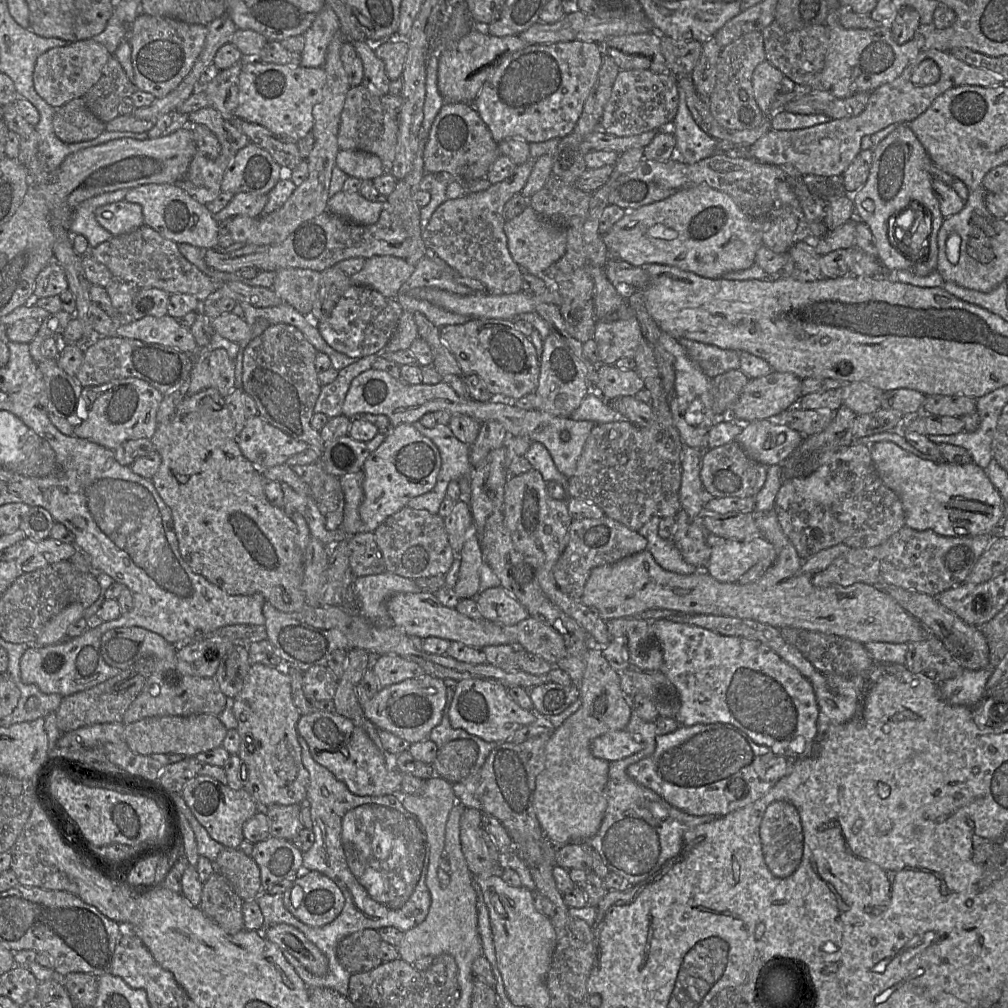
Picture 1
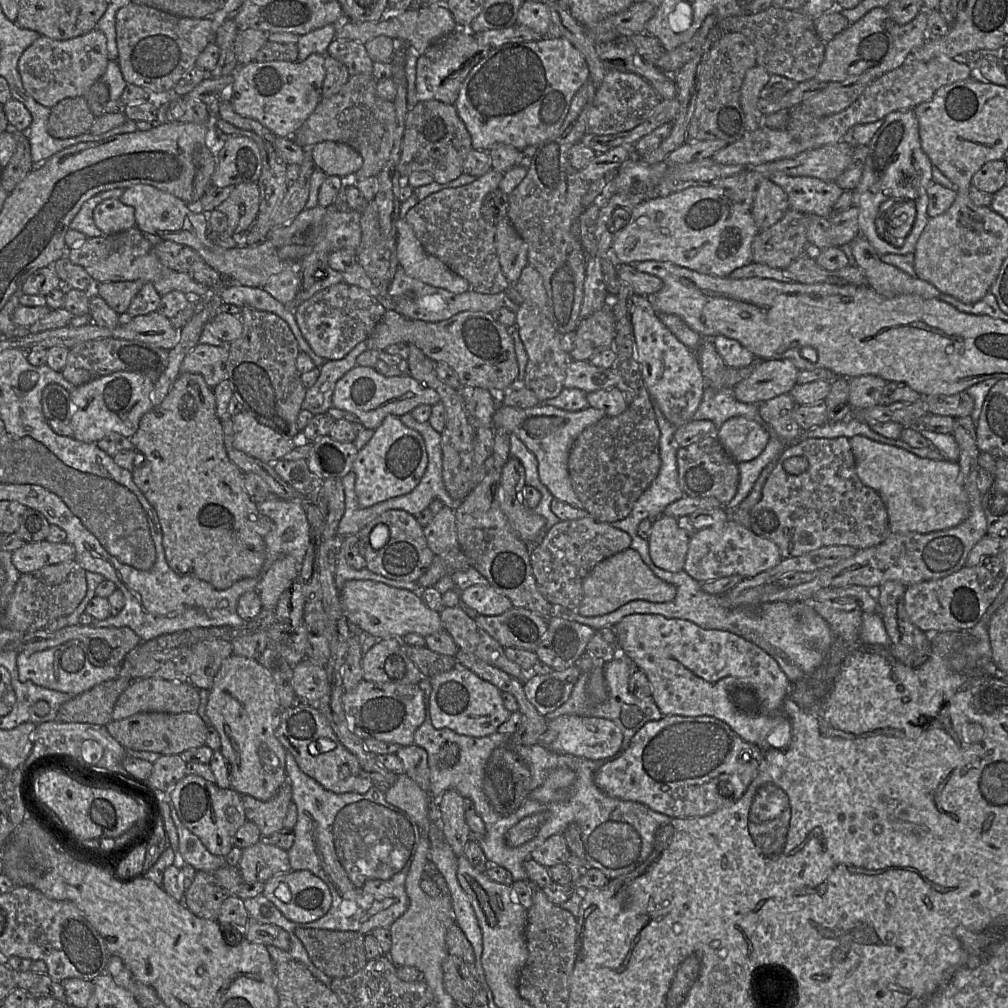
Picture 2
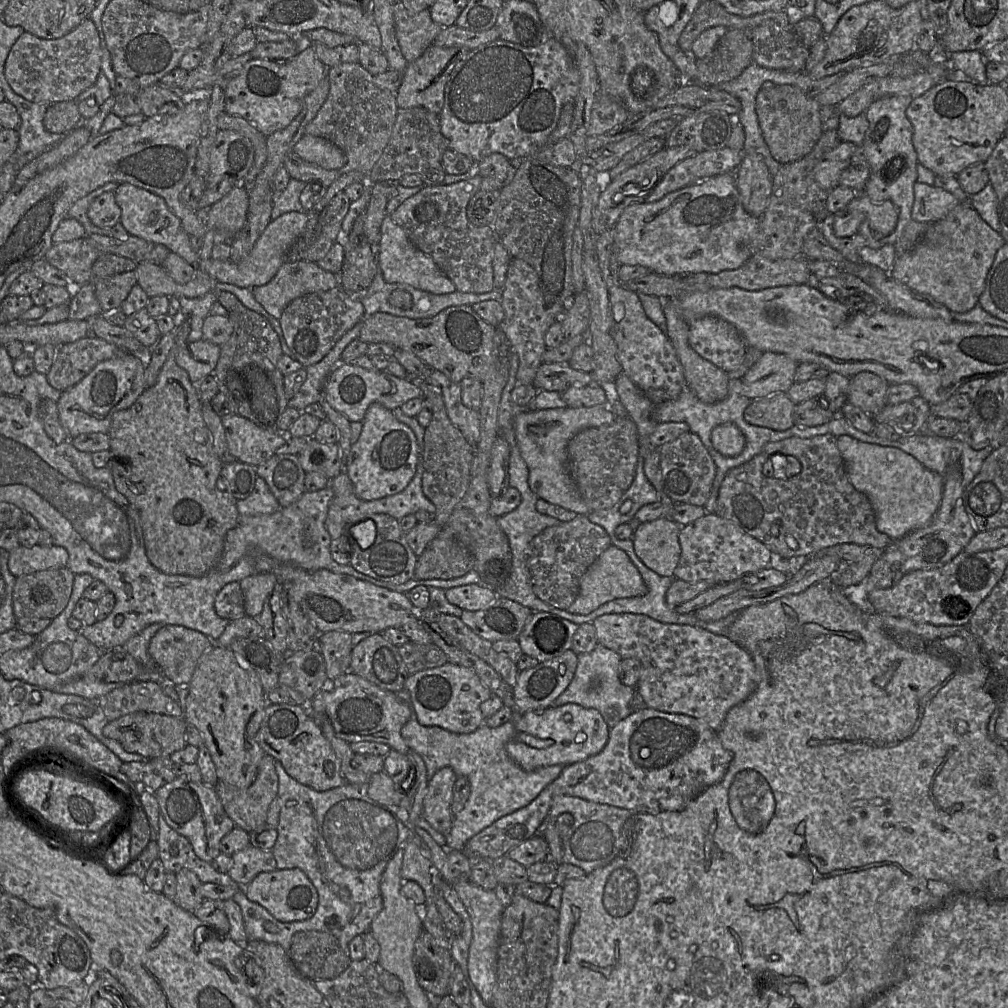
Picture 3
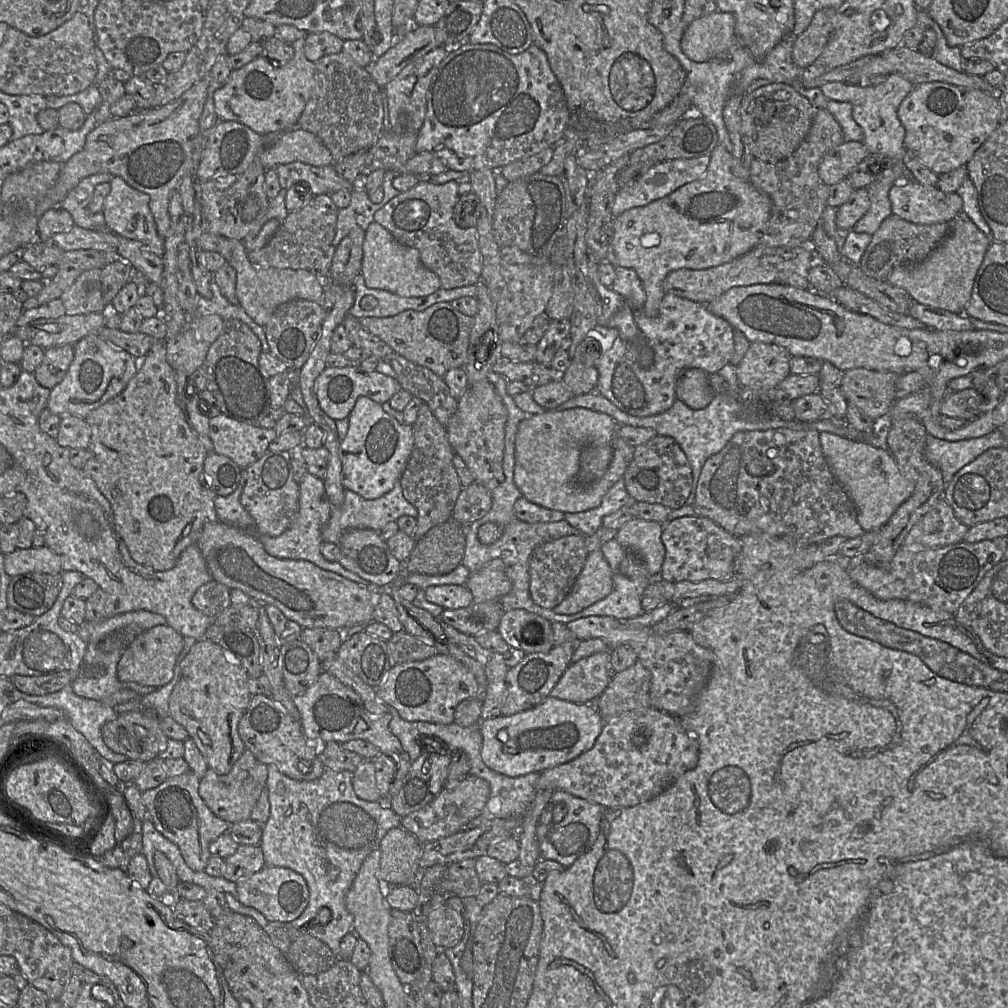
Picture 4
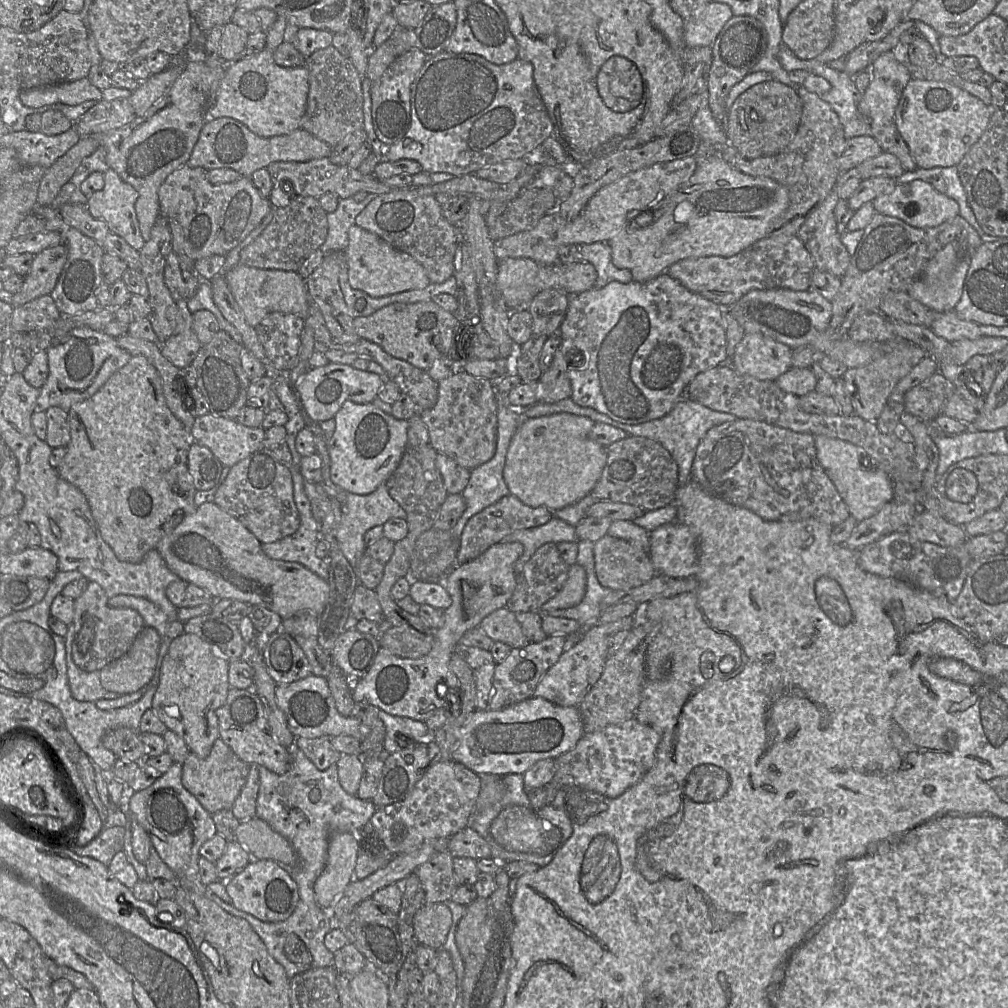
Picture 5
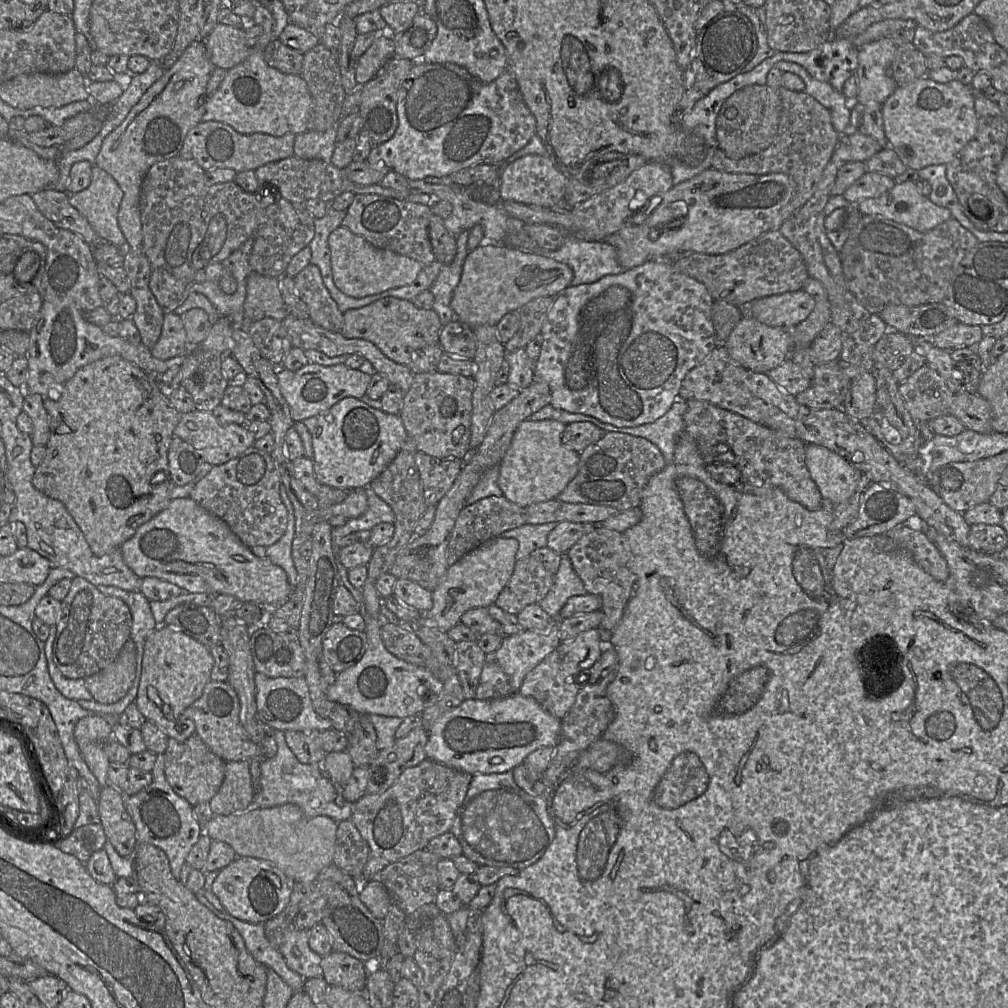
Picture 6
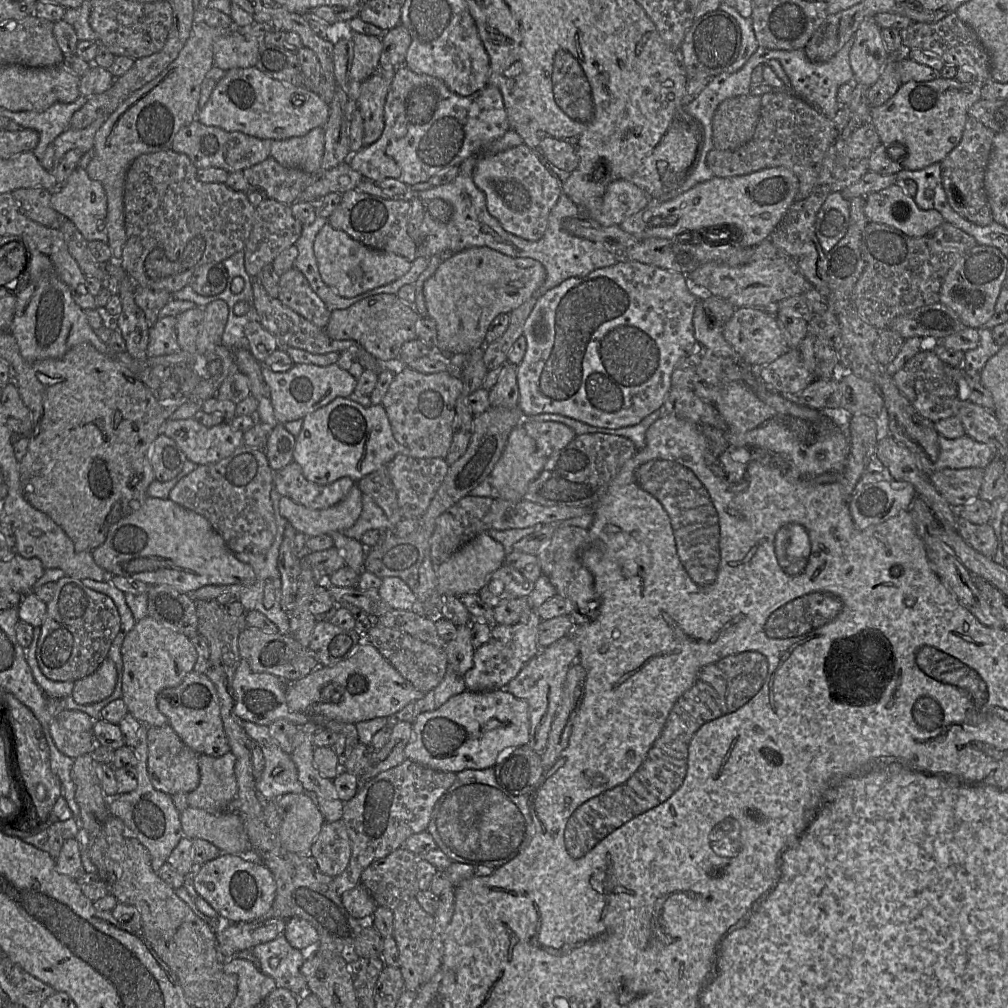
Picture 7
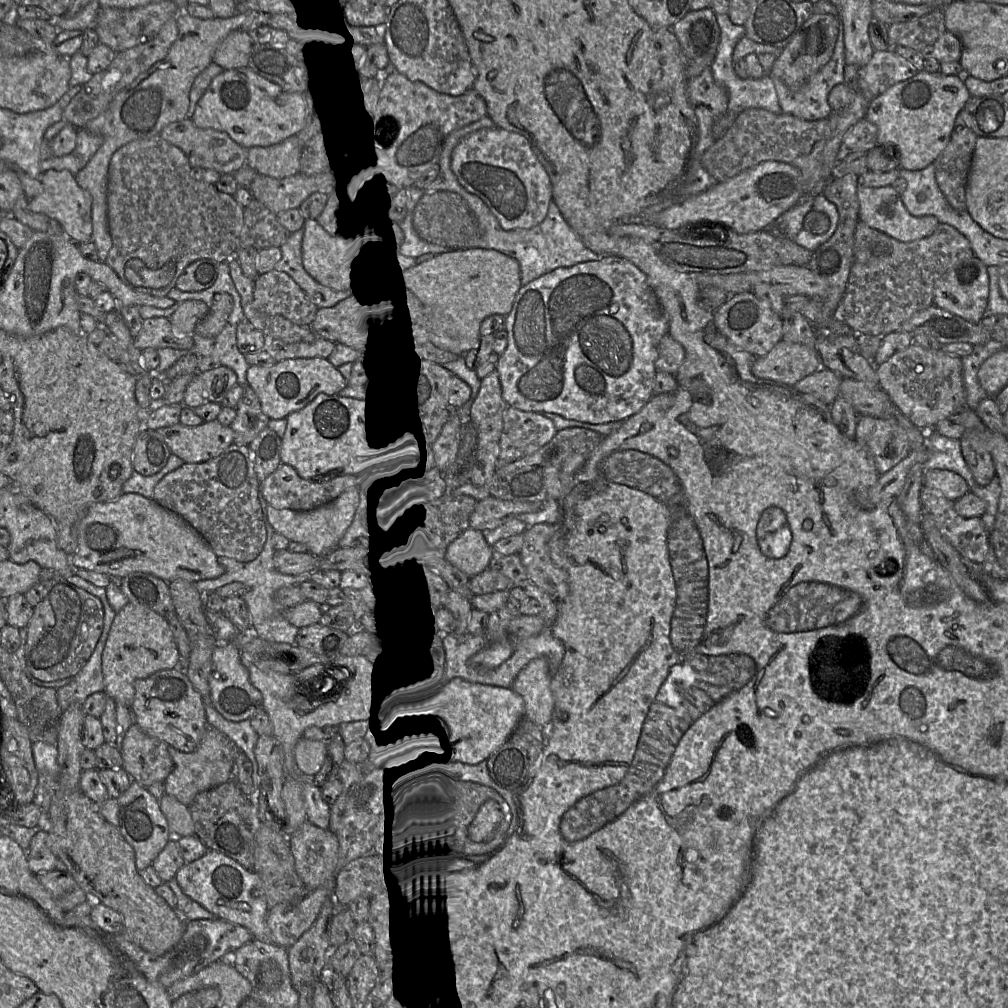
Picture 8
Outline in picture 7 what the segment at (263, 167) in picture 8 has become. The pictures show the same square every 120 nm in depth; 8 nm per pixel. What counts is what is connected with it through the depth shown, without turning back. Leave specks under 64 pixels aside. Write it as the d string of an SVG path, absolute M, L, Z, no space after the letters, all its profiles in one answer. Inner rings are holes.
M317 127L304 136L275 140L270 157L284 167L298 168L307 173L318 173L325 146L325 129Z

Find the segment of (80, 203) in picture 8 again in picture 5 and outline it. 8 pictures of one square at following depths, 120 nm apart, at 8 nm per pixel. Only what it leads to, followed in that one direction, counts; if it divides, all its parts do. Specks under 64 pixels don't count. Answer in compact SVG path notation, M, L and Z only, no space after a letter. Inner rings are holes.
M112 169L102 174L104 187L88 199L86 208L93 218L105 222L111 232L139 251L146 241L141 235L135 211L138 193Z

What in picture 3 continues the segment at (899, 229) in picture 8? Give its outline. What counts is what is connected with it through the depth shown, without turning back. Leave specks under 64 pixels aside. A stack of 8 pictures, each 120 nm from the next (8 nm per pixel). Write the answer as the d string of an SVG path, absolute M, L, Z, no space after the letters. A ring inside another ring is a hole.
M927 183L914 184L913 220L934 223L944 218L961 201L951 192Z

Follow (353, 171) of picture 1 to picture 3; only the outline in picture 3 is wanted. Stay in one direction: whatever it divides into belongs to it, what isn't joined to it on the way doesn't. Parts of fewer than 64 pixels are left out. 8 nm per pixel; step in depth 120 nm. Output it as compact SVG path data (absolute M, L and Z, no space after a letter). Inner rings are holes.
M305 133L292 151L307 162L327 170L339 170L347 162L345 153L329 140Z

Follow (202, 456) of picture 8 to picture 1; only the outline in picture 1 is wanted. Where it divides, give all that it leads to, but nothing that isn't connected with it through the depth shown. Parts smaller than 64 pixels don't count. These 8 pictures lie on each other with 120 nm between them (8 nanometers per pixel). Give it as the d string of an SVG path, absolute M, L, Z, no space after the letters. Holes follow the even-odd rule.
M258 415L246 419L237 435L237 444L243 456L258 469L285 464L290 457L309 447Z

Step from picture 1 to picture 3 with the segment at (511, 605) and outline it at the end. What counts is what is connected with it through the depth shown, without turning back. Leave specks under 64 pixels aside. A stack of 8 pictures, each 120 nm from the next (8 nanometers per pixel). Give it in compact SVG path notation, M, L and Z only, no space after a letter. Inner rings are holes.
M467 584L445 590L447 601L463 610L477 611L494 602L498 595L490 587Z

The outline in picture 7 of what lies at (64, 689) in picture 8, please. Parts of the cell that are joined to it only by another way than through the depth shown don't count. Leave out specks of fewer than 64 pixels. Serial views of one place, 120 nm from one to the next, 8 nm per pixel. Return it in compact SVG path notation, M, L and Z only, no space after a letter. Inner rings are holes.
M126 633L115 637L108 656L91 675L74 682L71 698L78 704L93 704L108 699L121 681L121 645Z

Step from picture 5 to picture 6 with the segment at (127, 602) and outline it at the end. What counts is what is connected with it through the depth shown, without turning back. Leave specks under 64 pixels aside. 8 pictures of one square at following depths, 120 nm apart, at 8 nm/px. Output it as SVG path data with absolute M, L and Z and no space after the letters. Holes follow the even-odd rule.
M109 585L96 586L103 594L119 598L129 607L132 615L129 641L133 645L136 644L138 655L141 658L146 638L159 626L151 611L150 600L141 592L127 591Z

